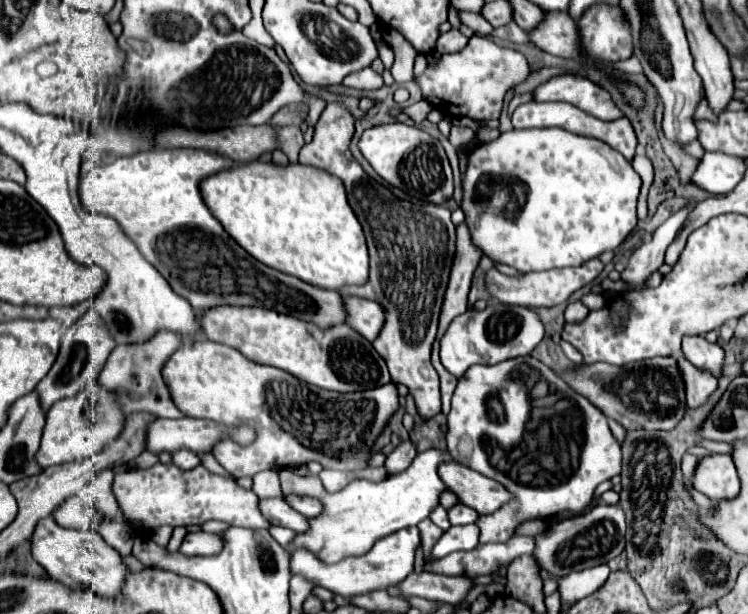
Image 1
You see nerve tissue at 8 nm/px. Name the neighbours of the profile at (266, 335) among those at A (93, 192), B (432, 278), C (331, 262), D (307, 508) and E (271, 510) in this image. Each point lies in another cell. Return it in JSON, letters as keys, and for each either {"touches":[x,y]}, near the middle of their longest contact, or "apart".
{"A":{"touches":[277,312]},"B":{"touches":[383,360]},"C":"apart","D":"apart","E":"apart"}

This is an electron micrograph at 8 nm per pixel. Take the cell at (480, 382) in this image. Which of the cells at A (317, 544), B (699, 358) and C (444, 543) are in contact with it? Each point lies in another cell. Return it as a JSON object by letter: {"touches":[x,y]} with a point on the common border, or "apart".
{"A":{"touches":[450,453]},"B":"apart","C":{"touches":[479,532]}}

